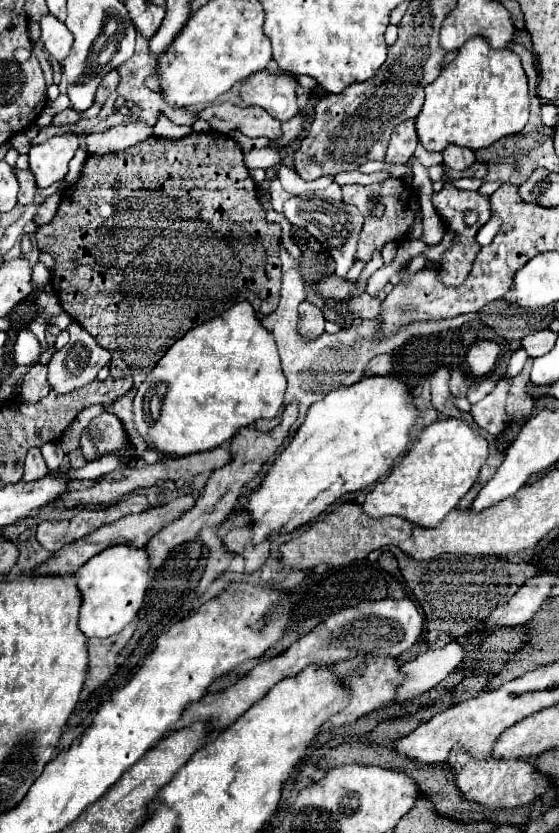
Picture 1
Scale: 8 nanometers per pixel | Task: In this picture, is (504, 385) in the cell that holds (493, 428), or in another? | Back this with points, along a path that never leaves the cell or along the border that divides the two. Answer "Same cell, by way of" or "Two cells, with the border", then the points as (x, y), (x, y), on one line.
Same cell, by way of (494, 428)

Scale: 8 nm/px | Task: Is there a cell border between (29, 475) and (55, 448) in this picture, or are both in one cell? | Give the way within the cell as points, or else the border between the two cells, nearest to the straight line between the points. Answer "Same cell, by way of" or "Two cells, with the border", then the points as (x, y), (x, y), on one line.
Two cells, with the border (40, 448), (41, 453), (43, 454), (44, 461), (46, 461), (47, 467), (50, 470)

